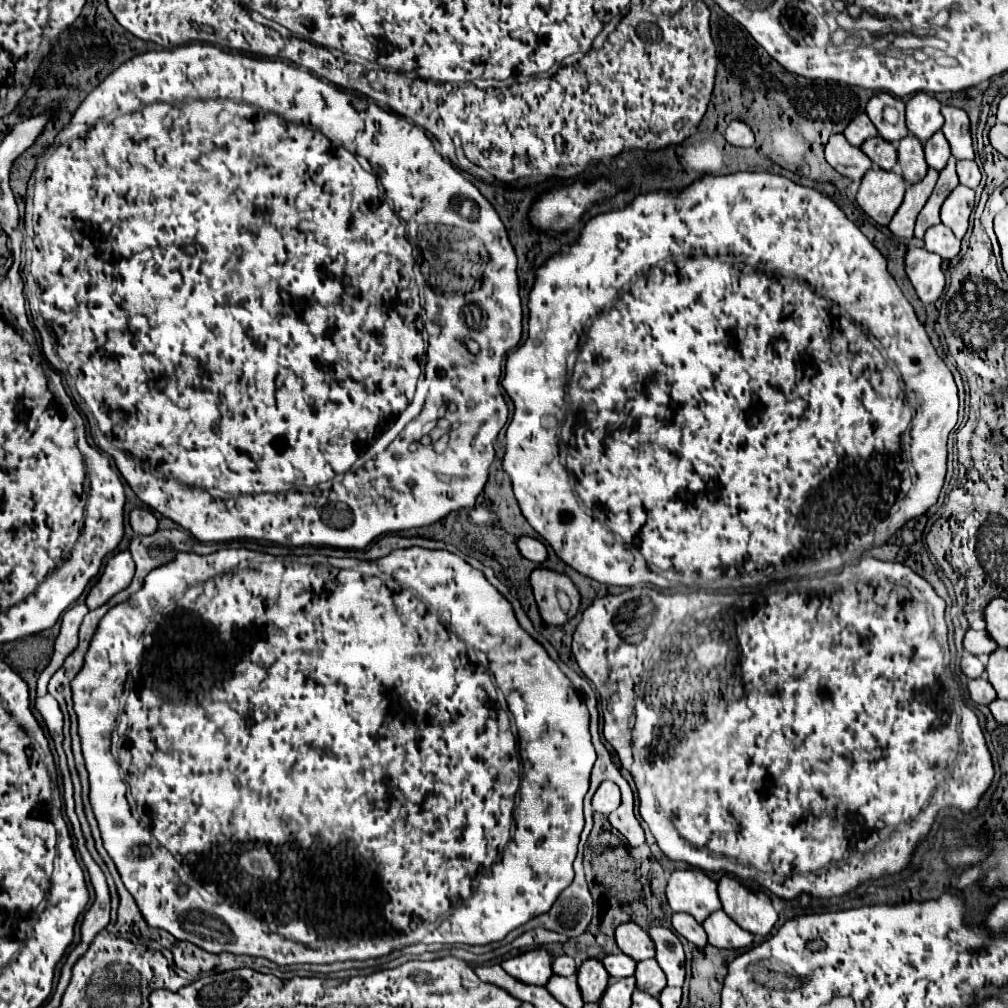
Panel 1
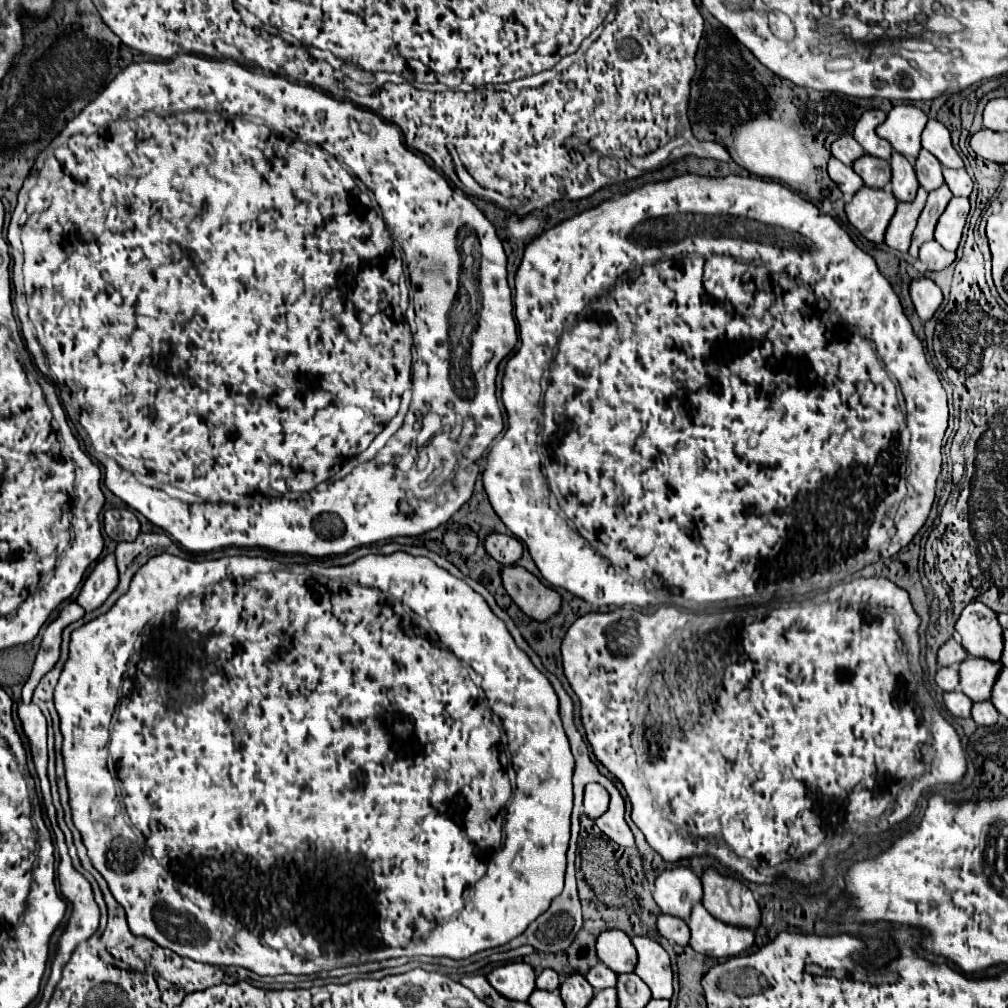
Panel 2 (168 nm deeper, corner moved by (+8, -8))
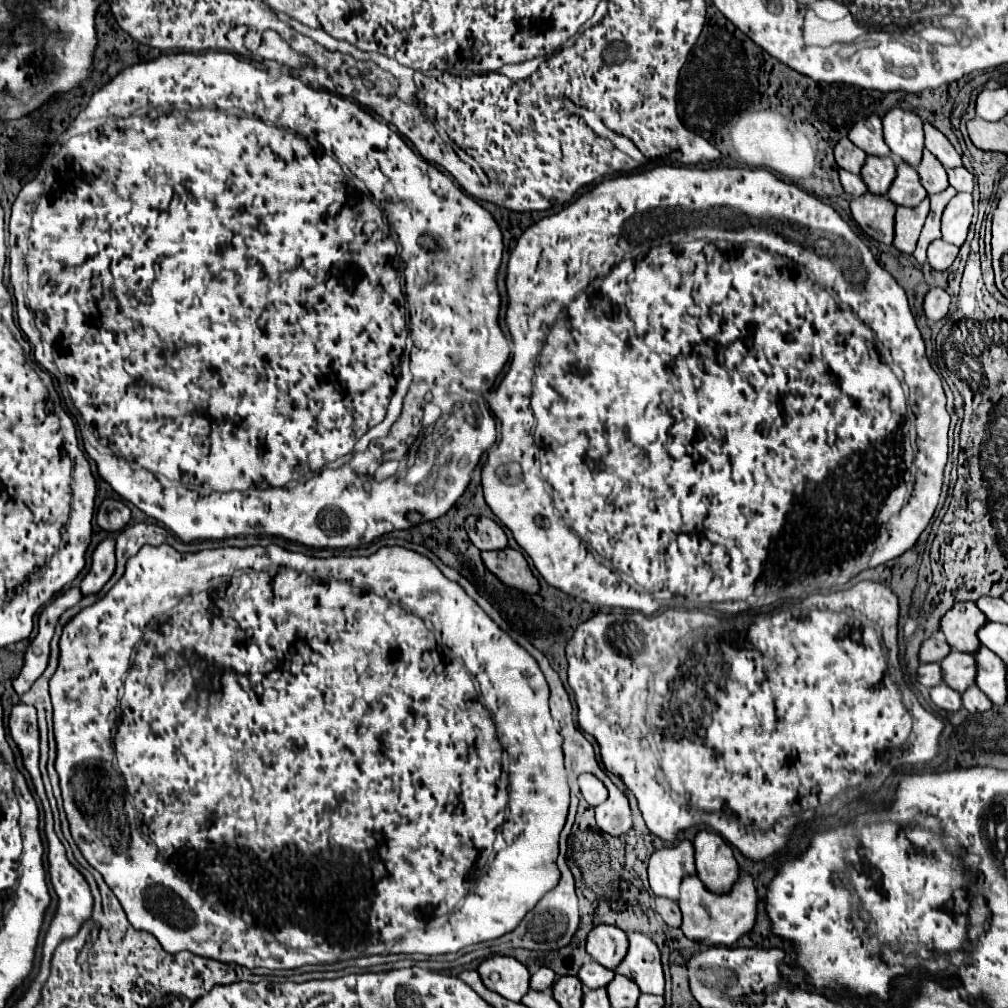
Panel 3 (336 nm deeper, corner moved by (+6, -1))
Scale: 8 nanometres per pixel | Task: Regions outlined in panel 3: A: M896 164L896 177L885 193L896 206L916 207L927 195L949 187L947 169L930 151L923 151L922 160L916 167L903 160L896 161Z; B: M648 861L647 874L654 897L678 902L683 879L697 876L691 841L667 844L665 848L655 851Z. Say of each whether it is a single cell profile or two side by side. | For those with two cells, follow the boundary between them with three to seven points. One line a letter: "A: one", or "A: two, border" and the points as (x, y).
A: two, border (915, 167), (921, 185), (928, 194)
B: one

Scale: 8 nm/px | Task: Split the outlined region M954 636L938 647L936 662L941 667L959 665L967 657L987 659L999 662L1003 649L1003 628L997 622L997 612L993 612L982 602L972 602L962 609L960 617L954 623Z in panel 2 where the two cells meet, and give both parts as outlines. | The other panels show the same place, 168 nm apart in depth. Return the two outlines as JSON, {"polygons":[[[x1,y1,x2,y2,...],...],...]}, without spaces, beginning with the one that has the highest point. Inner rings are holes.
{"polygons":[[[972,602,962,609,953,627,969,657,1000,661,1003,628,997,622,997,612,982,602]],[[956,635,951,636,944,644,941,644,937,652,936,662,941,667,958,666,965,658,969,657,969,654,965,653,964,647,960,645,960,639]]]}

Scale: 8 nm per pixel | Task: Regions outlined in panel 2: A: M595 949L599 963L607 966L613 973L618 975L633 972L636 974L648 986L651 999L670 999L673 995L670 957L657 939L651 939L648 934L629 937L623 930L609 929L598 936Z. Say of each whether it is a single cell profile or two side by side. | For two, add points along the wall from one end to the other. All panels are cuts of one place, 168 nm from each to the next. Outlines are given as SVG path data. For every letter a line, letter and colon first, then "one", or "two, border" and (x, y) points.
A: two, border (631, 937), (631, 944), (636, 952), (636, 963), (633, 971)

